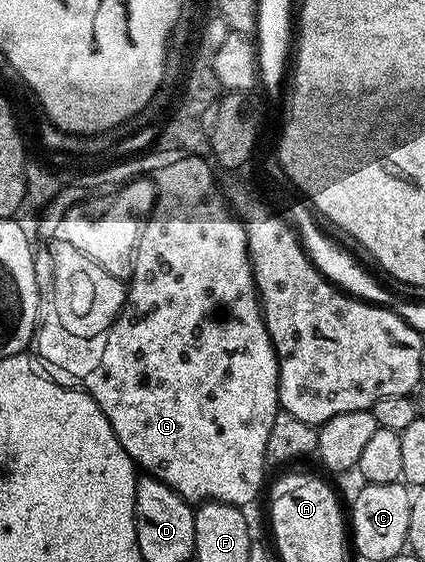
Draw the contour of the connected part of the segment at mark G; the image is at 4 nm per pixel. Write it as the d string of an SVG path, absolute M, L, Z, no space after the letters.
M198 153L179 156L176 162L167 162L156 174L153 181L157 191L155 207L147 215L140 231L139 242L135 245L135 257L131 268L126 298L115 322L98 338L91 338L89 344L79 344L81 348L67 348L65 342L49 342L49 338L34 338L33 350L38 356L45 356L51 364L48 378L57 384L70 386L72 390L83 390L105 412L121 448L134 460L136 467L144 475L169 484L187 502L228 502L240 508L247 505L259 494L263 486L263 470L268 469L265 444L269 444L269 432L273 420L281 412L279 404L279 361L263 319L263 308L259 301L259 291L255 288L255 274L251 270L251 257L247 251L247 233L242 222L225 201L225 194L215 183L212 163L199 158Z

